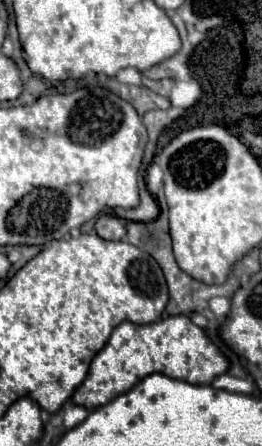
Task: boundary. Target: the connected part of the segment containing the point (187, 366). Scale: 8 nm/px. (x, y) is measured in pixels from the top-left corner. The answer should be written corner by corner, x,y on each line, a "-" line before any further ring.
186,315
166,317
148,325
122,321
110,335
104,349
94,357
88,377
72,395
72,403
96,409
120,393
130,391
140,379
152,373
164,373
172,379
184,379
194,385
210,385
214,377
228,371
228,359
208,339
202,327
194,325

